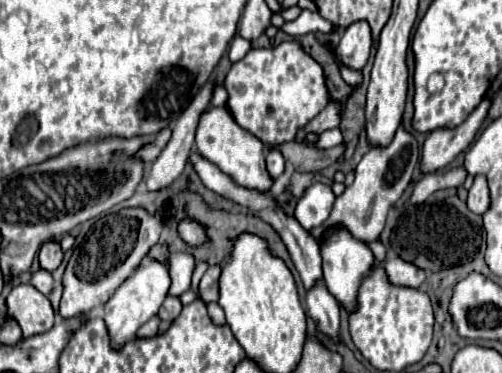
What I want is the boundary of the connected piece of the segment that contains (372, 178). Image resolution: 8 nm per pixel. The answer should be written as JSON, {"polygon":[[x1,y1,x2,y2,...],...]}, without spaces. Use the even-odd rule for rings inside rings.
{"polygon":[[400,125,394,139,390,141,390,145,372,147,362,157,362,161,356,167,354,183,350,187,346,187,346,191,340,197,336,197,336,203,334,203,334,209,332,209,328,221,324,225,320,225,320,229,312,229,310,233,320,241,320,235,324,233,324,229,328,229,332,225,344,225,346,229,350,229,350,233,356,239,376,241,384,229,388,209,400,199,400,195,408,187,408,183,412,179,412,171,420,161,420,155,422,155,422,147,420,147,418,139,412,133,408,133,404,129,404,125]]}

